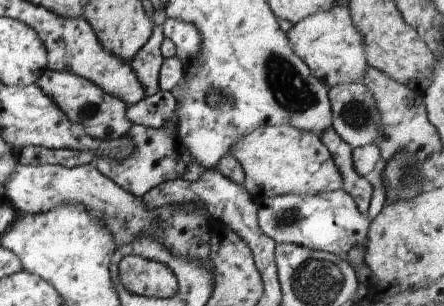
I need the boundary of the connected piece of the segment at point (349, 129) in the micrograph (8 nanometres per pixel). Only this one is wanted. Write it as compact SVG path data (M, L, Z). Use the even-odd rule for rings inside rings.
M361 82L343 84L330 87L327 95L333 116L332 128L338 133L338 136L353 148L371 145L373 140L379 136L381 118L370 89Z

